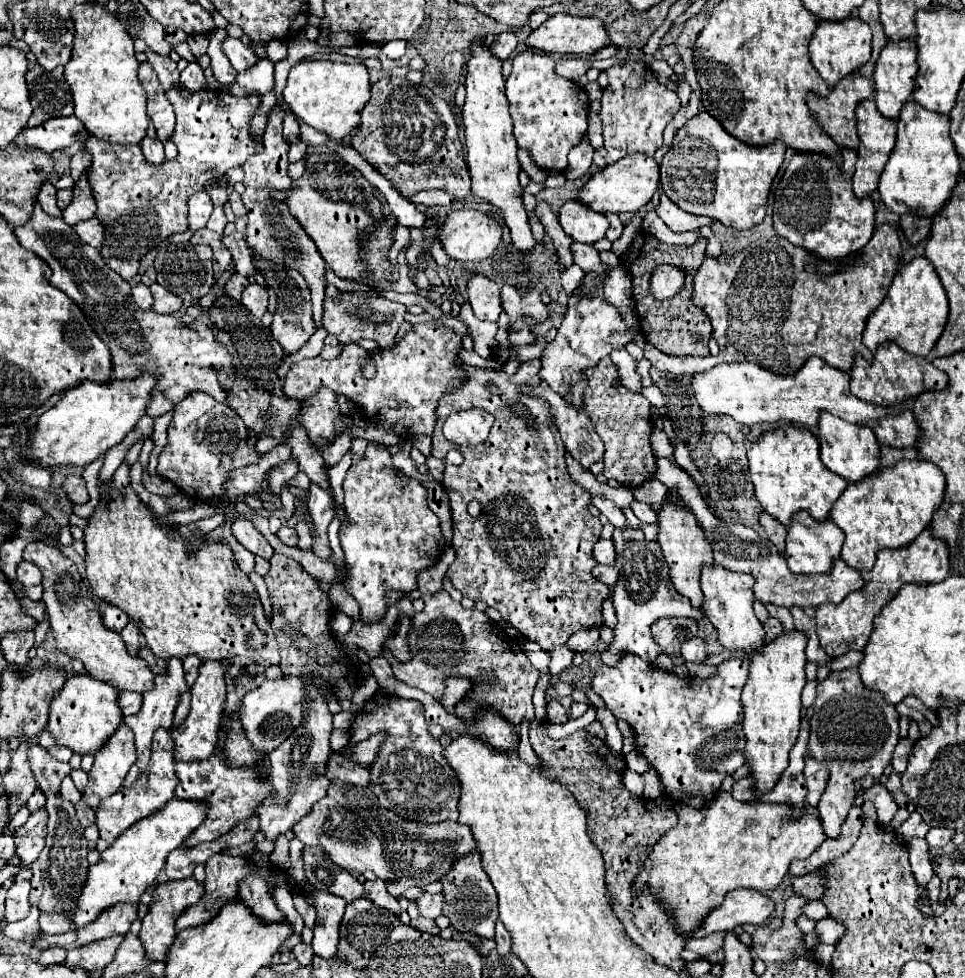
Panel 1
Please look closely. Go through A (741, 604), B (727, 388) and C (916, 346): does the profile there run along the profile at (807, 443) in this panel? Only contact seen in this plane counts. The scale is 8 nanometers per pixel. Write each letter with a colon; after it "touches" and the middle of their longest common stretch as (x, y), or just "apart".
A: apart
B: touches (793, 424)
C: apart

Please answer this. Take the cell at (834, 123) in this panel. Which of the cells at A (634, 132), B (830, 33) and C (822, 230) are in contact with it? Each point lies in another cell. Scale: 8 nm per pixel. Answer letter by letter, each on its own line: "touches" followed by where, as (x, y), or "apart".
A: apart
B: touches (844, 78)
C: touches (848, 149)

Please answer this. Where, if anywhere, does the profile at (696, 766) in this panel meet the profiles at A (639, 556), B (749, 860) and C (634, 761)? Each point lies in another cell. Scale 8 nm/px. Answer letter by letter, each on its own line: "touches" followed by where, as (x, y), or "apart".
A: touches (624, 656)
B: touches (697, 808)
C: touches (645, 757)

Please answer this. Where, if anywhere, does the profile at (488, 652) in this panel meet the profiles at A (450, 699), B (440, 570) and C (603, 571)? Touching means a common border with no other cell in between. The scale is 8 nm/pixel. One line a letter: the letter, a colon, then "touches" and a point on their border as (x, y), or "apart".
A: touches (468, 694)
B: touches (434, 592)
C: apart

